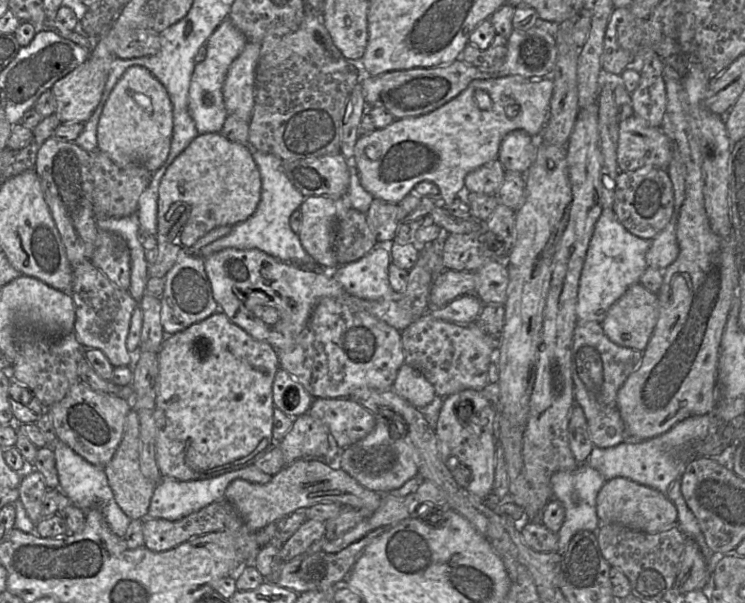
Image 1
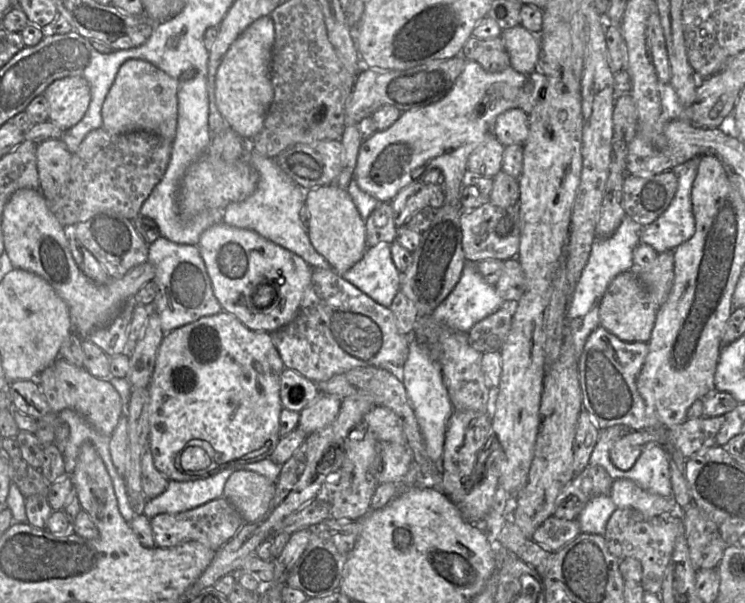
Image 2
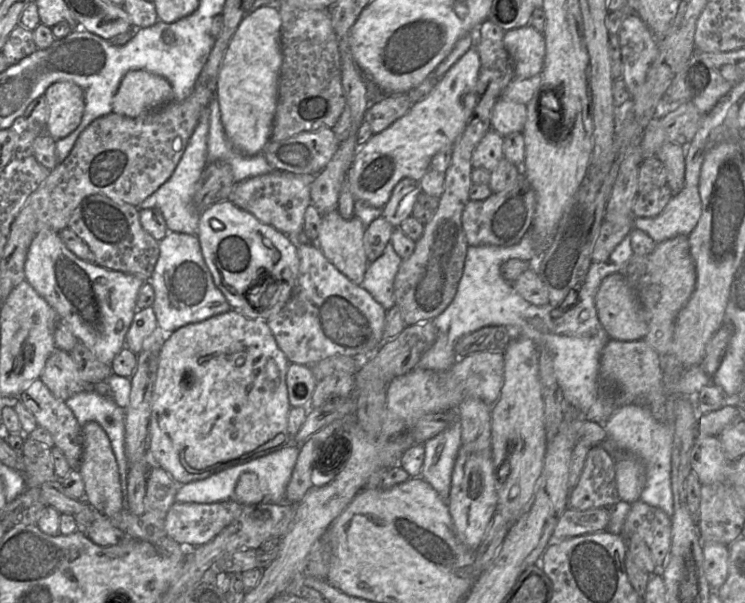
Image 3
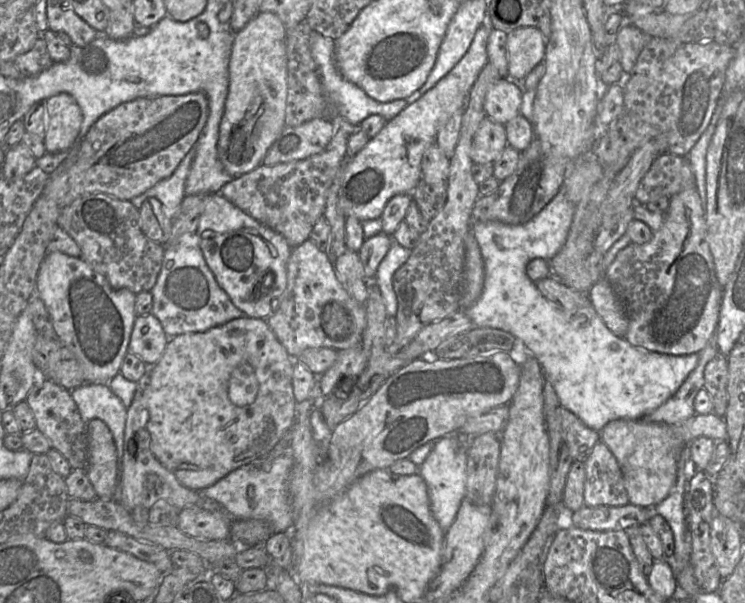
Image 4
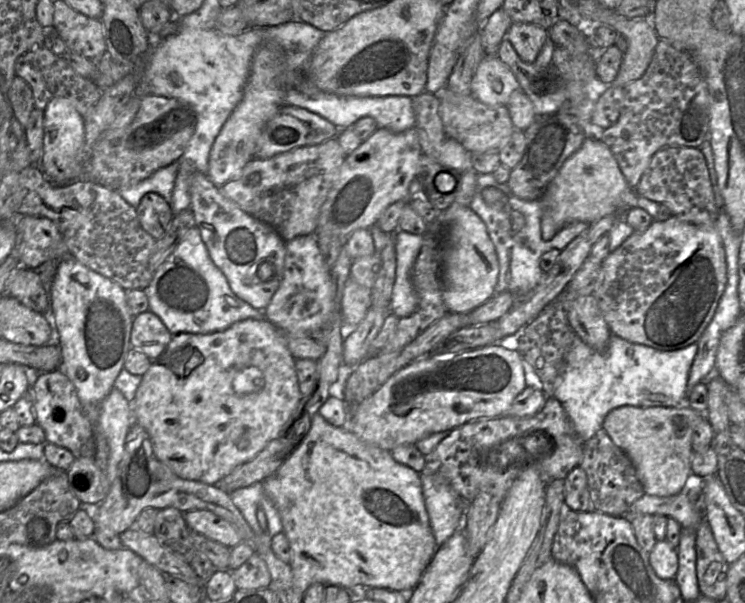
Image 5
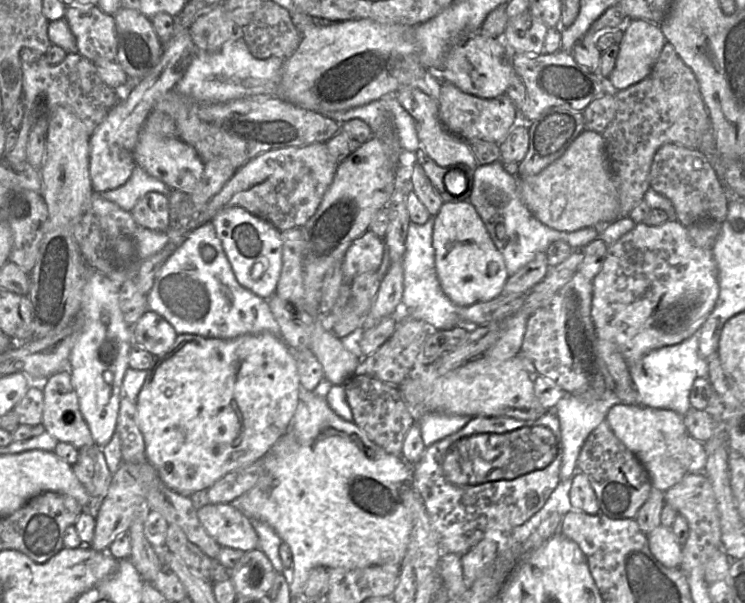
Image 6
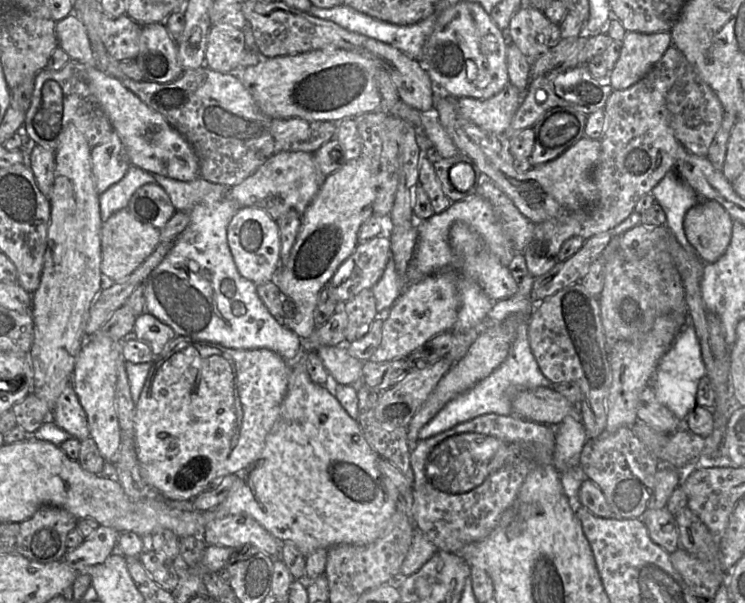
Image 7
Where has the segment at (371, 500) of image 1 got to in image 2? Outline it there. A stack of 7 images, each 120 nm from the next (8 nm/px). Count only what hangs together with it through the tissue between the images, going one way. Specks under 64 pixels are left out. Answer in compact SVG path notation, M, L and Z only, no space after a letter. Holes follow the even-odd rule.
M237 470L226 481L225 497L240 513L244 523L261 520L274 498L276 483L249 470Z

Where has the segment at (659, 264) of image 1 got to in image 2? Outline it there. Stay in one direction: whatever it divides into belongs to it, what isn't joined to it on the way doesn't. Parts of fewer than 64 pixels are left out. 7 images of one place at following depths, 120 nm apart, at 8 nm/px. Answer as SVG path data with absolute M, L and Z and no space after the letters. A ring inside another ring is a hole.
M695 157L688 160L679 169L671 170L677 171L678 176L678 188L673 200L668 208L654 222L642 227L642 233L640 235L641 242L653 247L658 254L666 251L674 251L681 244L691 239L695 233L696 225L693 215L691 193L698 166L699 157Z

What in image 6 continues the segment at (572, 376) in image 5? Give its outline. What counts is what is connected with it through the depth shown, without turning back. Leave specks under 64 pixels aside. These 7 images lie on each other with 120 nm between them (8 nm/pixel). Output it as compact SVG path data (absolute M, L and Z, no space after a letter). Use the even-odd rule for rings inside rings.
M695 334L679 344L653 350L636 363L629 364L629 373L638 392L637 405L673 410L685 417L692 409L689 396L698 377L697 362L700 357L699 339ZM610 389L602 394L565 394L557 403L555 413L560 422L562 438L562 463L560 468L560 480L571 479L578 469L577 460L581 449L592 431L604 420L609 410L618 404L622 404L619 397Z

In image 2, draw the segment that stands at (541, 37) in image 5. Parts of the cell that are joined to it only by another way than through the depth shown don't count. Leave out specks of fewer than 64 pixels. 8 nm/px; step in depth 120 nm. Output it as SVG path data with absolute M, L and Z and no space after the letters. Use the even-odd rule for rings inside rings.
M521 25L502 31L501 38L510 56L511 67L523 74L537 70L542 55L540 36Z

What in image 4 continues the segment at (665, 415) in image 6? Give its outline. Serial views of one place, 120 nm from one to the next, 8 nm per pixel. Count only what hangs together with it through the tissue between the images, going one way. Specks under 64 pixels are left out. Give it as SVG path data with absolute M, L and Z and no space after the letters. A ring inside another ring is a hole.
M713 412L695 414L680 425L647 422L643 419L616 419L601 430L603 443L615 456L622 471L629 503L654 507L670 493L677 480L679 455L696 438L705 436L716 441L728 439L727 425L723 418Z

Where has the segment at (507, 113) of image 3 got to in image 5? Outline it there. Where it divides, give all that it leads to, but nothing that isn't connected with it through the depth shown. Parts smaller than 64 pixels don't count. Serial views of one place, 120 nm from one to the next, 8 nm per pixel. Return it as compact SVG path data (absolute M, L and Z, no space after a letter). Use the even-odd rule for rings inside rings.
M496 54L485 55L471 82L472 94L487 105L507 105L511 94L520 88L514 73Z

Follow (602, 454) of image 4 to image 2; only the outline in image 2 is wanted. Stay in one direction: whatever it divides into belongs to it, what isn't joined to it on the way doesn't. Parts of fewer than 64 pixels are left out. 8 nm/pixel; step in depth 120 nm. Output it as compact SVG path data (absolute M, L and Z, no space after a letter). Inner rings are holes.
M588 464L562 489L553 516L576 519L587 503L601 495L609 495L614 479L600 465Z

